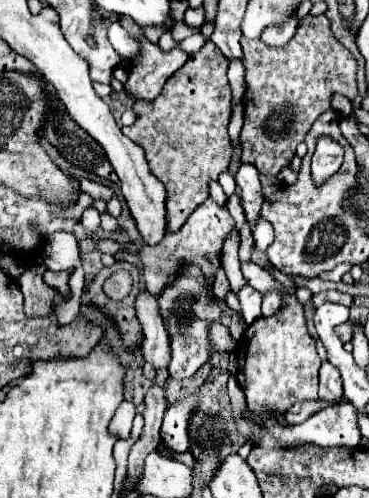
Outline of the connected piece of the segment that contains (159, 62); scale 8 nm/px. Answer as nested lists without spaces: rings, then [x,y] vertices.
[[[121,16],[120,24],[126,27],[132,35],[142,35],[142,53],[132,59],[130,75],[126,81],[126,93],[132,95],[132,99],[146,99],[152,101],[160,95],[164,83],[170,79],[174,71],[178,71],[188,55],[182,49],[172,49],[168,53],[162,53],[158,45],[150,43],[142,29],[130,17]]]

